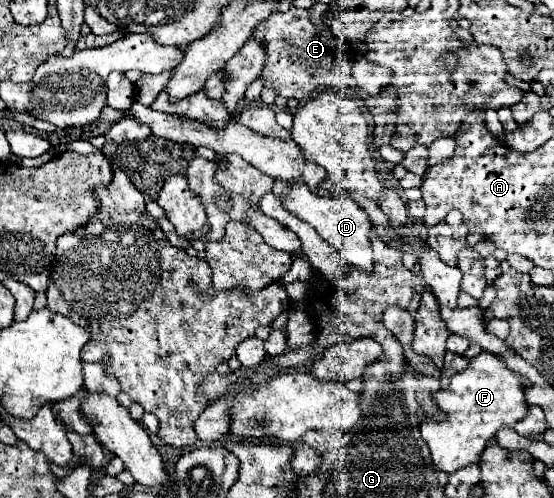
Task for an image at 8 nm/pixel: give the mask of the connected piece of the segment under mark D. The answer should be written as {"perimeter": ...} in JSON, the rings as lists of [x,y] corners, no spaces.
{"perimeter":[[[288,182],[290,184],[290,192],[288,196],[282,200],[284,206],[296,214],[300,220],[308,222],[332,248],[336,248],[350,266],[362,270],[362,272],[372,272],[372,244],[370,244],[370,238],[368,234],[372,232],[372,222],[366,214],[364,208],[360,208],[354,200],[350,198],[344,198],[344,196],[334,196],[334,198],[322,198],[322,196],[316,196],[308,190],[306,184],[294,184],[294,182]]]}

